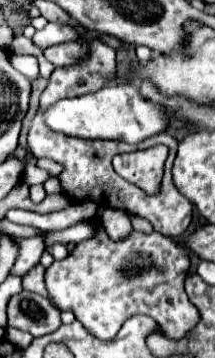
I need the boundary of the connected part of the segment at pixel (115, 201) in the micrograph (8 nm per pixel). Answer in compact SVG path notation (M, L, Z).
M37 115L33 119L27 141L29 141L29 149L35 157L47 157L47 159L53 159L53 161L63 165L59 181L61 181L61 189L63 189L64 194L70 199L81 203L93 201L97 207L111 207L111 209L117 209L117 211L139 215L139 217L147 219L157 233L163 233L163 235L173 237L173 239L179 237L189 227L191 217L193 217L193 205L177 191L171 172L179 142L175 141L173 137L169 137L167 133L159 133L159 135L147 137L143 141L143 145L145 143L147 145L163 143L169 149L164 165L161 191L157 195L145 193L143 189L125 181L123 177L119 177L113 171L111 157L115 155L117 149L127 149L127 143L123 143L123 141L81 141L79 137L65 137L61 133L49 133L49 129L45 129L45 123L41 121L41 115Z

